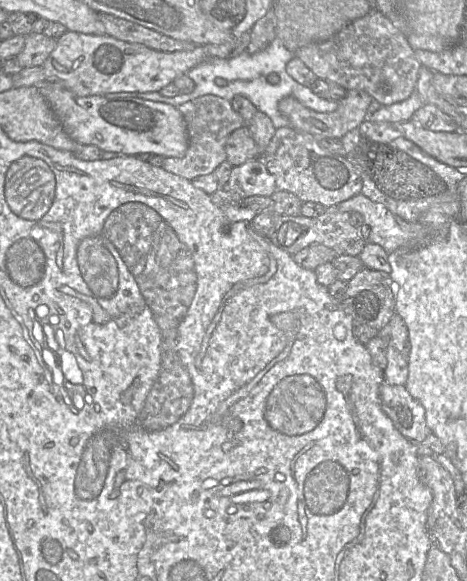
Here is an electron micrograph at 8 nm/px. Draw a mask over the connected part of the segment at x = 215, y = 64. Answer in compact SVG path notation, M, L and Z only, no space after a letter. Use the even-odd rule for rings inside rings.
M275 37L264 50L255 54L249 54L245 51L231 59L208 59L193 67L187 72L195 83L194 90L189 94L165 97L158 92L118 92L115 95L166 103L176 108L181 104L205 95L215 95L230 102L235 96L243 95L255 105L258 111L265 113L271 119L275 129L290 126L289 121L278 110L279 101L285 97L292 96L305 107L316 112L334 112L338 108L339 102L319 97L309 87L299 84L287 73L286 65L294 57L294 53L290 52L278 37ZM270 73L276 73L279 76L279 83L270 84L267 81L267 76Z

